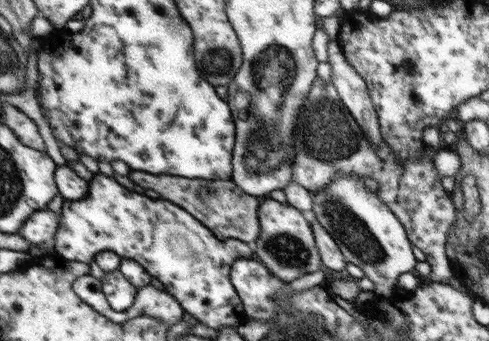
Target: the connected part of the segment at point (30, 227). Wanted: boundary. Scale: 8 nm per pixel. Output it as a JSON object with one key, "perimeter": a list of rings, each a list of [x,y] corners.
{"perimeter":[[[45,209],[33,212],[21,225],[21,232],[17,233],[32,244],[47,244],[50,243],[47,240],[55,236],[57,226],[59,226],[59,216],[55,212]]]}

